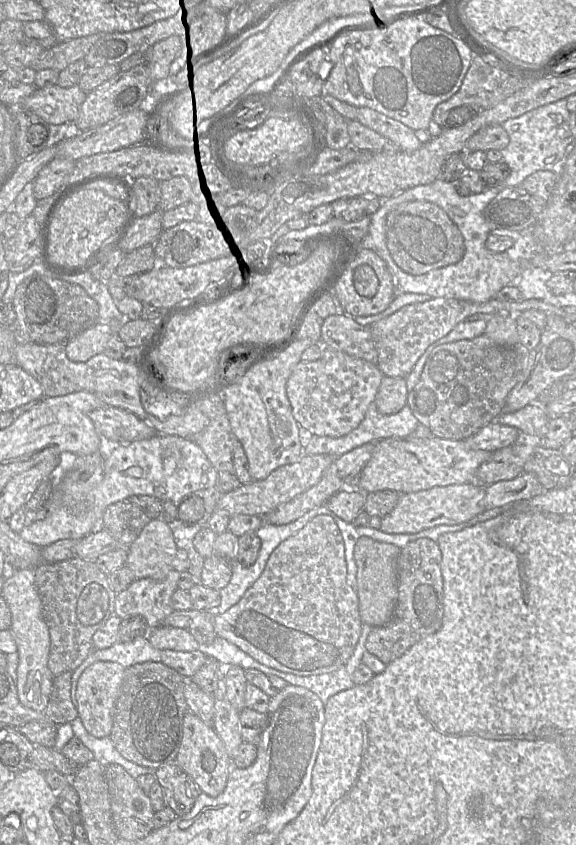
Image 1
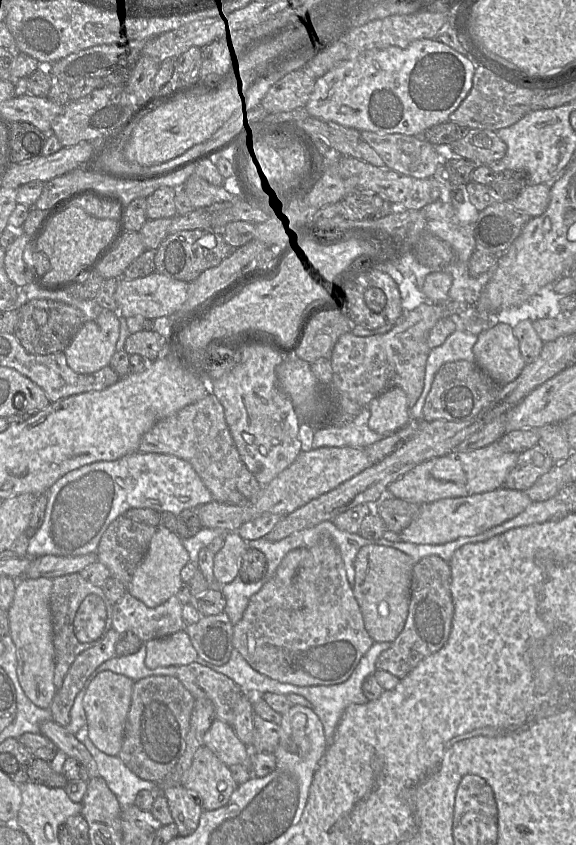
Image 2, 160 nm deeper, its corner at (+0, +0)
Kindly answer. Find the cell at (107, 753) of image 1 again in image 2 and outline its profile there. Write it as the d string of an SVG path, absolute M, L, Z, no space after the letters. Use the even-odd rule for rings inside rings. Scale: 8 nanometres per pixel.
M87 726L82 727L75 736L91 753L97 764L99 776L116 796L120 808L133 805L137 793L141 790L157 792L157 783L138 777L126 767L119 756L107 755L97 749L89 738Z

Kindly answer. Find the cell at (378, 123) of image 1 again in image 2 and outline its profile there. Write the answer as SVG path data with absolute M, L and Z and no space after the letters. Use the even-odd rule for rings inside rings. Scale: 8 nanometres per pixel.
M360 131L361 138L382 158L385 167L420 179L432 178L438 167L434 146L422 136Z

